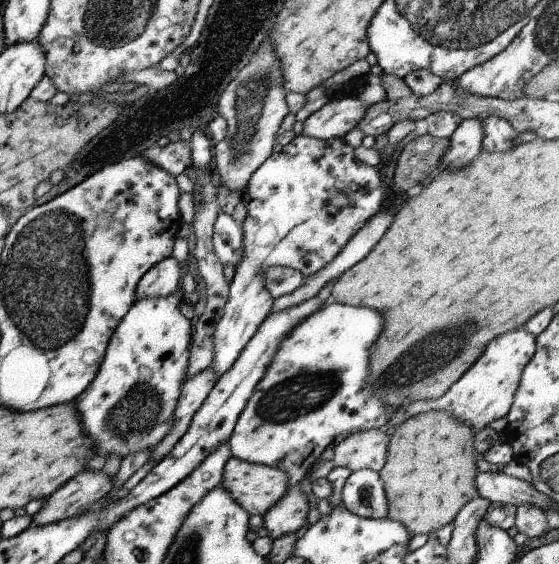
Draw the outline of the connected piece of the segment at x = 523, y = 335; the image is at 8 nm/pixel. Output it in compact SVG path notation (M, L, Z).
M526 325L515 329L515 331L507 331L501 337L495 337L490 341L485 351L479 356L479 359L461 376L459 381L455 381L447 393L439 399L414 401L408 406L403 406L391 421L387 421L383 427L383 432L391 432L399 427L410 417L422 412L431 411L431 409L441 409L441 411L449 411L455 419L459 419L461 423L467 423L469 427L475 427L482 430L490 426L493 421L506 417L509 408L513 403L513 398L524 367L531 361L531 357L536 350L535 335L531 335L531 331L527 331Z

